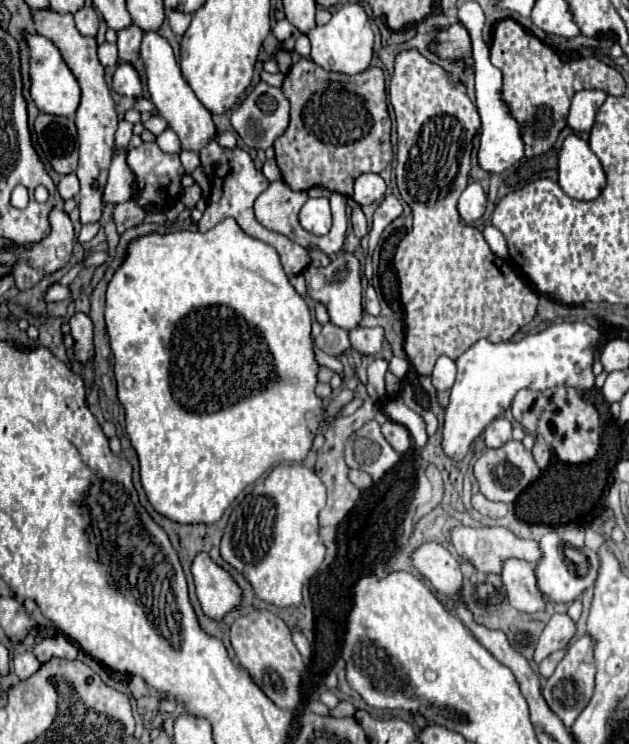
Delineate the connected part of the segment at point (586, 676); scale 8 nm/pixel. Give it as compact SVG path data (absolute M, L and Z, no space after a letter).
M589 634L575 638L569 648L565 658L559 662L557 670L553 672L553 676L547 680L547 684L543 686L543 698L549 704L551 712L565 724L565 728L571 728L575 718L579 716L579 712L585 708L585 704L589 702L591 694L593 694L593 686L595 686L595 658L593 658L593 638Z

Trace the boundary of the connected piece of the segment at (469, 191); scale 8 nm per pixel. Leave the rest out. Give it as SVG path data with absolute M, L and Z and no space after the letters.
M471 182L463 194L459 196L459 202L457 202L457 210L459 210L459 216L465 220L465 222L475 222L479 220L483 214L485 214L485 208L487 208L487 196L481 188L479 182Z

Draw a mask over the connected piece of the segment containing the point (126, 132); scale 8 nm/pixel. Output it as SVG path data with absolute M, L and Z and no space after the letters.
M125 120L119 122L119 128L117 128L117 132L115 132L115 154L119 154L121 150L127 148L127 144L129 144L129 140L131 140L131 136L133 136L131 130L133 130L133 124L129 124L129 122L125 122Z

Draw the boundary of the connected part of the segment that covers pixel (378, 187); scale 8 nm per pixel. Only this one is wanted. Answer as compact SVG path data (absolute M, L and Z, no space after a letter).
M367 172L367 174L361 174L361 176L355 180L353 200L355 200L357 204L361 204L361 206L373 204L373 202L381 202L381 200L385 198L385 190L387 190L385 180L383 180L379 174Z

